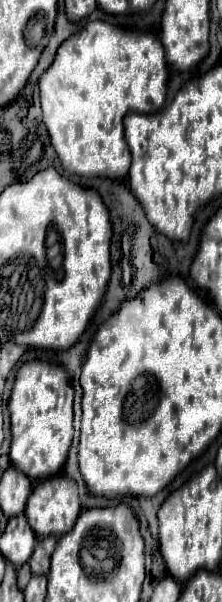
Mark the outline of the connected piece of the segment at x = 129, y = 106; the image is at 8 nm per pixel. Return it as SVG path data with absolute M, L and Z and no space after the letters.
M89 21L81 31L77 31L75 35L71 35L65 43L61 43L59 51L57 51L57 59L53 61L51 69L41 77L39 81L39 89L41 89L41 107L43 107L43 123L47 125L51 143L63 163L63 167L69 173L81 175L81 177L109 177L109 179L123 179L129 173L131 167L131 151L127 147L125 135L123 135L123 117L131 111L137 113L157 113L163 105L165 105L165 97L167 97L167 63L165 63L165 51L159 43L159 39L155 39L149 33L139 33L139 31L127 31L121 29L117 25L105 23L105 21Z

